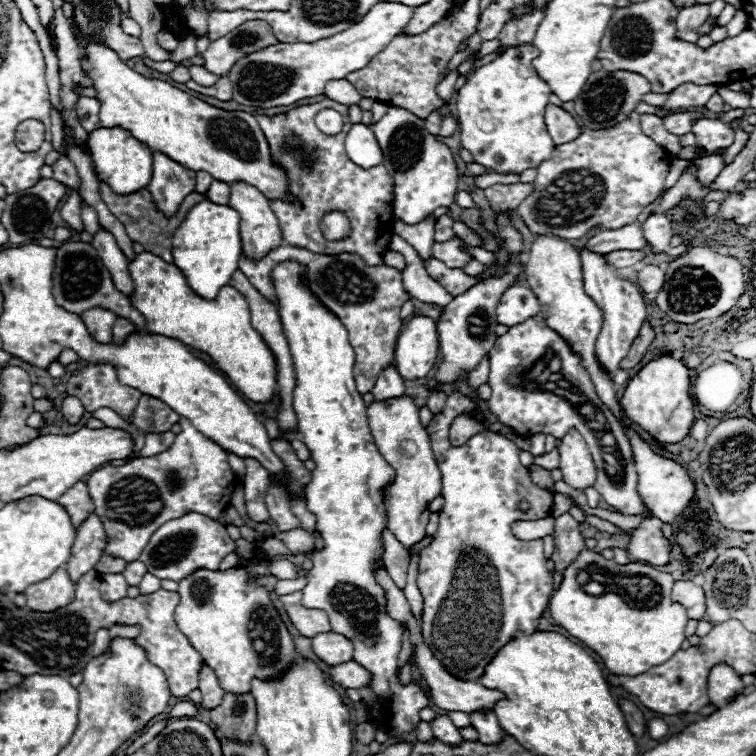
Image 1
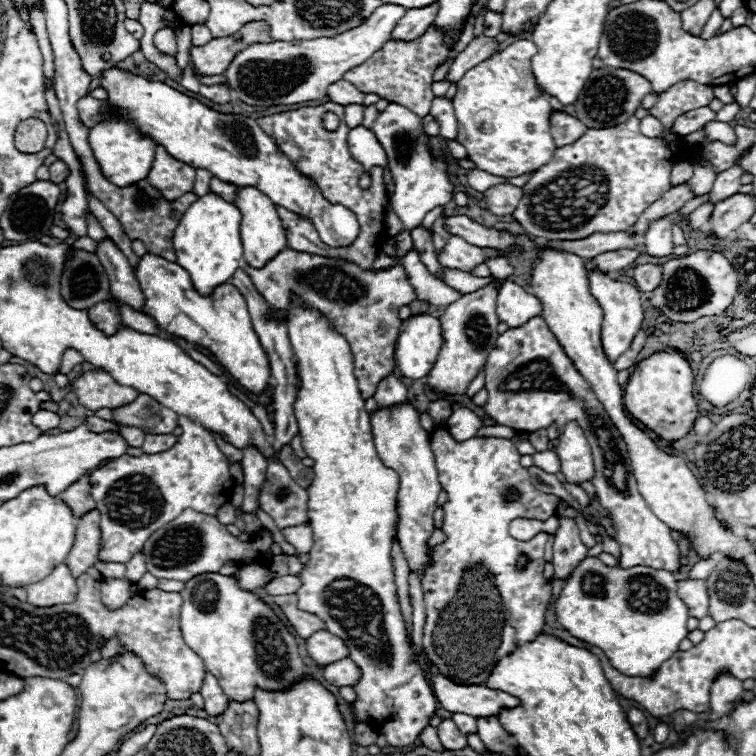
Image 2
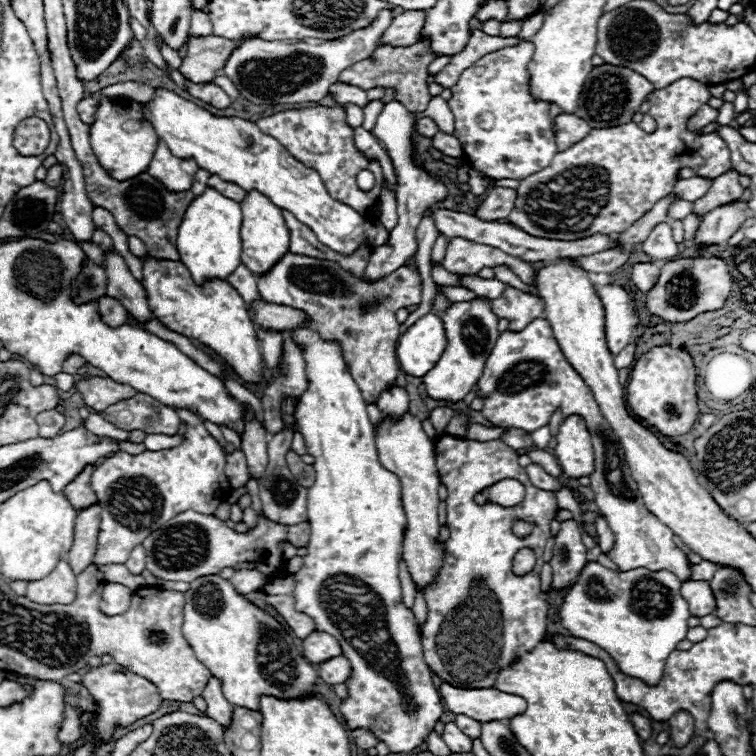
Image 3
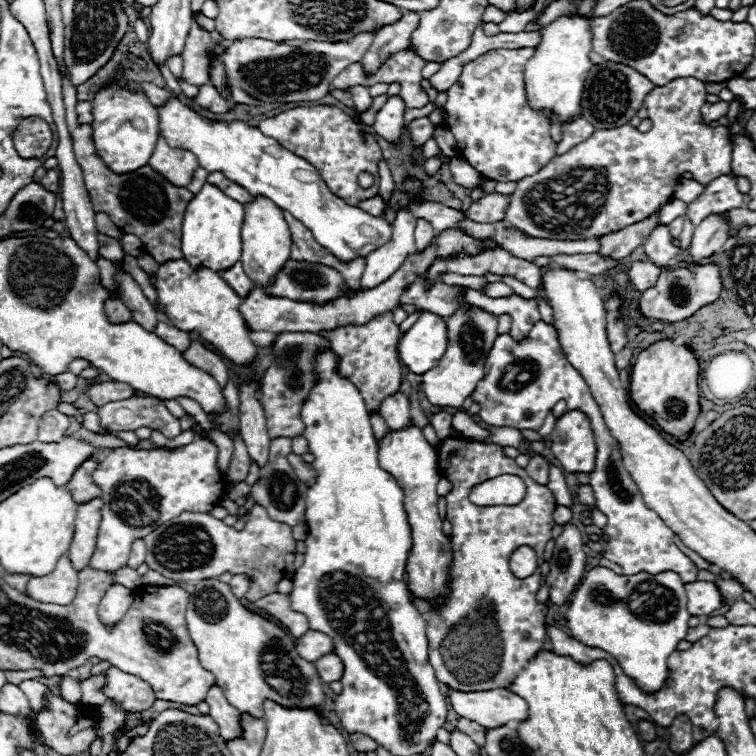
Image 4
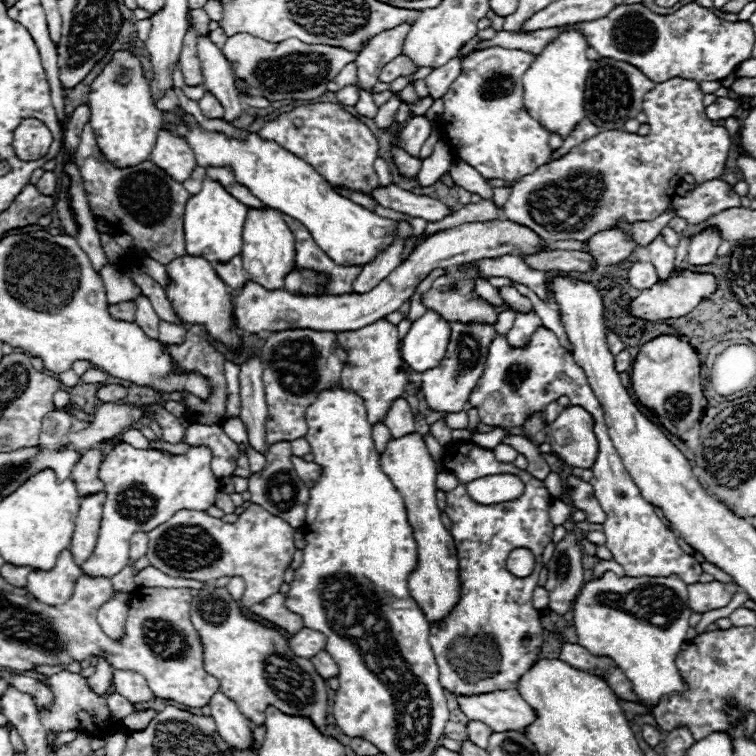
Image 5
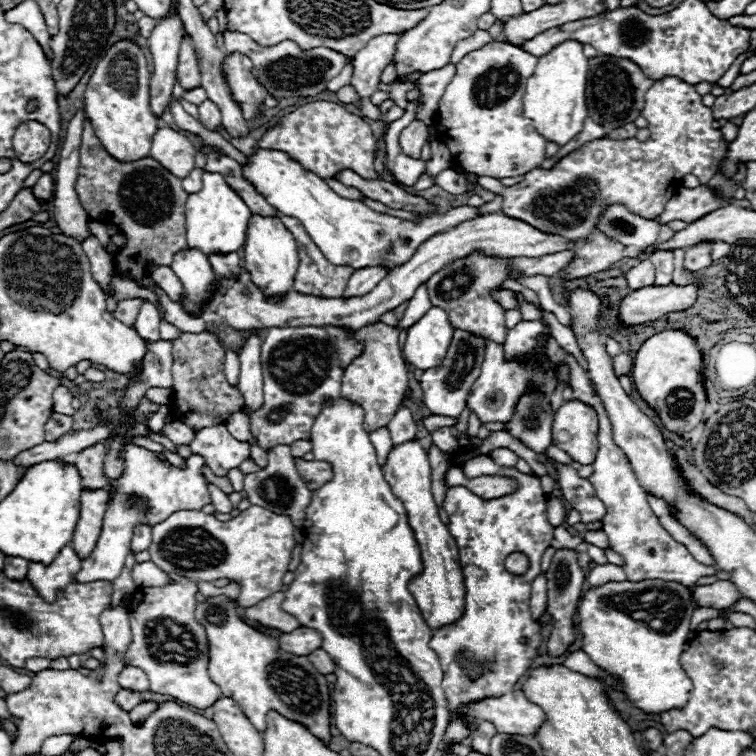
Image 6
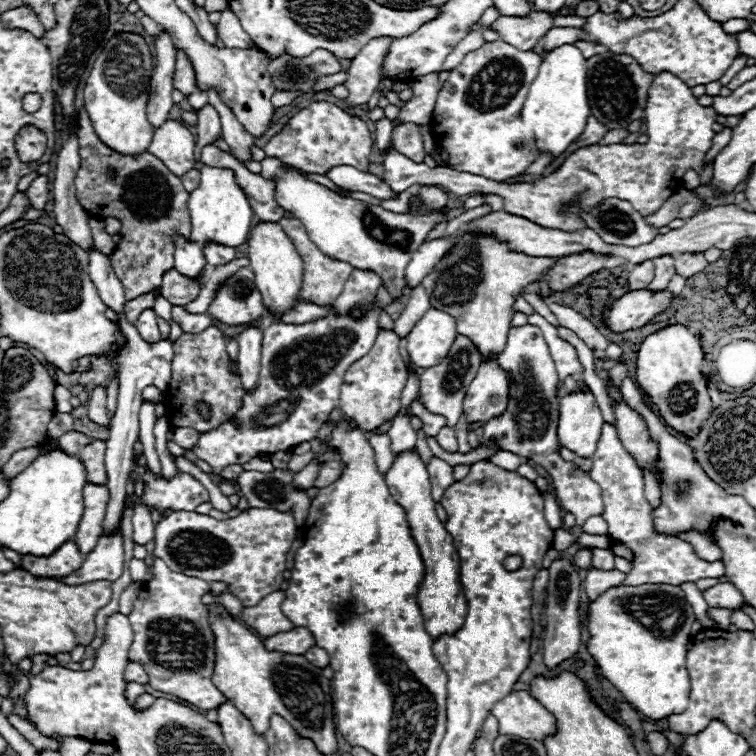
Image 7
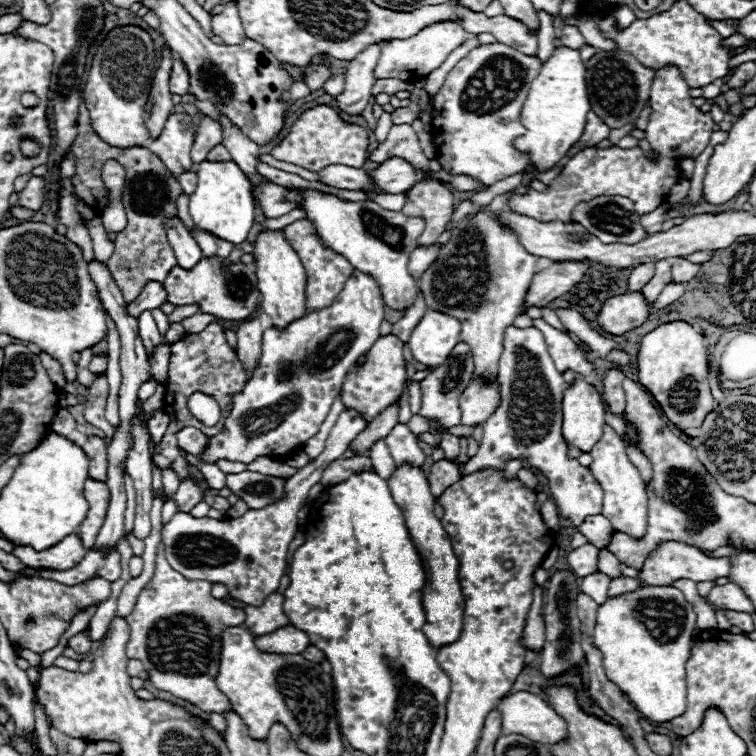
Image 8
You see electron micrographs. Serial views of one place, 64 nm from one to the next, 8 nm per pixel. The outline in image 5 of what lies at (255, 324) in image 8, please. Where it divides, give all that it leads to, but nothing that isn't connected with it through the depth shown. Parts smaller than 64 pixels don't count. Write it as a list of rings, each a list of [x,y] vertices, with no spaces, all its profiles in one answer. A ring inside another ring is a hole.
[[[250,356],[244,360],[240,368],[240,418],[248,426],[250,444],[260,450],[268,452],[264,442],[264,420],[266,420],[266,400],[264,400],[264,382],[262,382],[262,362],[258,356]]]

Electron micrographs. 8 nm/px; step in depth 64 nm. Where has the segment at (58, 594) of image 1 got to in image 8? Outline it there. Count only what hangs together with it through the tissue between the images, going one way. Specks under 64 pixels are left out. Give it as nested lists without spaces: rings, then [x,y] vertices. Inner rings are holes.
[[[70,534],[64,538],[64,542],[58,542],[56,546],[36,552],[32,546],[14,546],[14,554],[22,560],[24,566],[30,568],[56,568],[56,570],[68,570],[76,566],[88,550],[82,546],[82,540],[78,534]]]

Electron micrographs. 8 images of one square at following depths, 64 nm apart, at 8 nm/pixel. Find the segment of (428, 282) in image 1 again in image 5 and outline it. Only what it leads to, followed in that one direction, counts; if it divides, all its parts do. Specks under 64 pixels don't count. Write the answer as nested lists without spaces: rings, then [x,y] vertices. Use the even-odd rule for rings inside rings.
[[[516,312],[516,320],[514,320],[514,326],[512,330],[506,334],[508,338],[508,344],[510,346],[526,346],[534,334],[536,328],[540,328],[542,322],[540,318],[536,316],[536,312],[532,314],[520,314]]]

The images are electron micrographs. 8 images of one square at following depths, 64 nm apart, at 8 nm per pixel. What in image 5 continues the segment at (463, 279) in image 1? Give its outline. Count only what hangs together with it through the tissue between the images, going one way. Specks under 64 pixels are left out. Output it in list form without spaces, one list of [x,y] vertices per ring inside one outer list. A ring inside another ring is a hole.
[[[500,288],[500,294],[508,300],[508,304],[514,308],[514,310],[520,310],[520,312],[532,312],[534,308],[532,308],[532,302],[526,298],[526,296],[522,296],[516,288]]]

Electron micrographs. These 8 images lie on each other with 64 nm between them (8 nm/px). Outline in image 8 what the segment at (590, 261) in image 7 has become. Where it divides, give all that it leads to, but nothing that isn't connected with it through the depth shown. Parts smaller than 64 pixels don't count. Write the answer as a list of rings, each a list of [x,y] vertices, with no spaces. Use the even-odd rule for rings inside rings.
[[[554,262],[552,266],[540,270],[530,282],[524,306],[544,308],[548,302],[566,294],[574,284],[578,284],[588,266],[588,262]]]

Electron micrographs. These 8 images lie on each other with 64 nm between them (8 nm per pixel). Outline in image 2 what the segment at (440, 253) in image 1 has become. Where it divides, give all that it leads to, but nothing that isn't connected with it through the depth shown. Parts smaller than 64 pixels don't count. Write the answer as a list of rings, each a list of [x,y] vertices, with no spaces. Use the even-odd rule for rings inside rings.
[[[450,236],[448,244],[446,244],[444,252],[438,256],[438,260],[446,268],[456,268],[456,270],[470,272],[478,264],[484,264],[486,258],[490,258],[490,256],[502,256],[502,254],[498,250],[492,250],[492,248],[472,246],[458,236]]]

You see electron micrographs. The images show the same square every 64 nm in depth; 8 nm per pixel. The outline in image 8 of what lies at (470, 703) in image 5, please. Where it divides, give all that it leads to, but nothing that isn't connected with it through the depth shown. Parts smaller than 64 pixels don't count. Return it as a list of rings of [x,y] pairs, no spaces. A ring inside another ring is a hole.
[[[516,692],[498,704],[502,712],[502,734],[524,734],[552,746],[566,738],[566,720],[542,698],[530,692]]]

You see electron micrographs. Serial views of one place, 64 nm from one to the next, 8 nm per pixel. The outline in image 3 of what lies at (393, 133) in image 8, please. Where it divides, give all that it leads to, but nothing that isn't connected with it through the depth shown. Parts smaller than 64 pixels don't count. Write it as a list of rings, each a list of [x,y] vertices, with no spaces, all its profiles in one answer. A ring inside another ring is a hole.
[[[420,118],[420,120],[416,122],[416,134],[418,134],[418,136],[432,138],[436,132],[438,132],[438,126],[436,126],[436,122],[434,122],[432,118]]]

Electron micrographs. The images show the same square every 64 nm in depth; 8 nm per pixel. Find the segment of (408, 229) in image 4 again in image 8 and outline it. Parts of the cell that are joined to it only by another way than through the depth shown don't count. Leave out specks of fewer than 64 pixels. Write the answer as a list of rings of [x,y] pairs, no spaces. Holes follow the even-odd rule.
[[[354,270],[332,306],[308,312],[286,330],[264,330],[258,368],[244,384],[242,392],[234,394],[224,430],[210,436],[210,448],[200,456],[208,462],[226,458],[244,464],[260,456],[292,456],[290,452],[318,434],[346,374],[378,340],[382,320],[384,302],[376,280]]]

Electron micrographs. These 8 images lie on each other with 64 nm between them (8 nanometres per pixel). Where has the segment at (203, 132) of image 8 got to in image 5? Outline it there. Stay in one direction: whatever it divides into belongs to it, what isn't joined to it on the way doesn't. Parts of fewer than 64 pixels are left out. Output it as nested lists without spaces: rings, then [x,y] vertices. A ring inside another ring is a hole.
[[[206,92],[206,94],[204,94],[204,98],[198,102],[198,106],[200,106],[202,114],[204,114],[206,118],[212,118],[212,120],[222,118],[222,114],[224,114],[222,104],[220,104],[220,102],[210,94],[210,92]]]

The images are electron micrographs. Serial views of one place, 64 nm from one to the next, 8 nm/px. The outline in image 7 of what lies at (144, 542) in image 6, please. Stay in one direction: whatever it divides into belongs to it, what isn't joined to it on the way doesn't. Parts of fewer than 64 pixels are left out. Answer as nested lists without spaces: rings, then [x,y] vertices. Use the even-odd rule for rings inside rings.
[[[136,504],[136,512],[132,518],[134,524],[134,542],[146,544],[154,536],[154,524],[150,518],[150,510],[144,504]]]

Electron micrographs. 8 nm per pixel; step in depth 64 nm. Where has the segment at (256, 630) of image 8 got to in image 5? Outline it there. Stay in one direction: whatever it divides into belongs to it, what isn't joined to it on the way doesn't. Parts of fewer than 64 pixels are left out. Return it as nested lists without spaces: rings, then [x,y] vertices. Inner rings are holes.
[[[274,594],[272,598],[266,598],[262,602],[258,602],[256,606],[250,606],[248,612],[254,614],[254,616],[260,616],[262,620],[268,620],[276,626],[280,626],[282,630],[286,630],[288,634],[296,634],[298,630],[304,628],[302,624],[302,618],[294,612],[290,612],[286,606],[286,596],[284,594]]]

